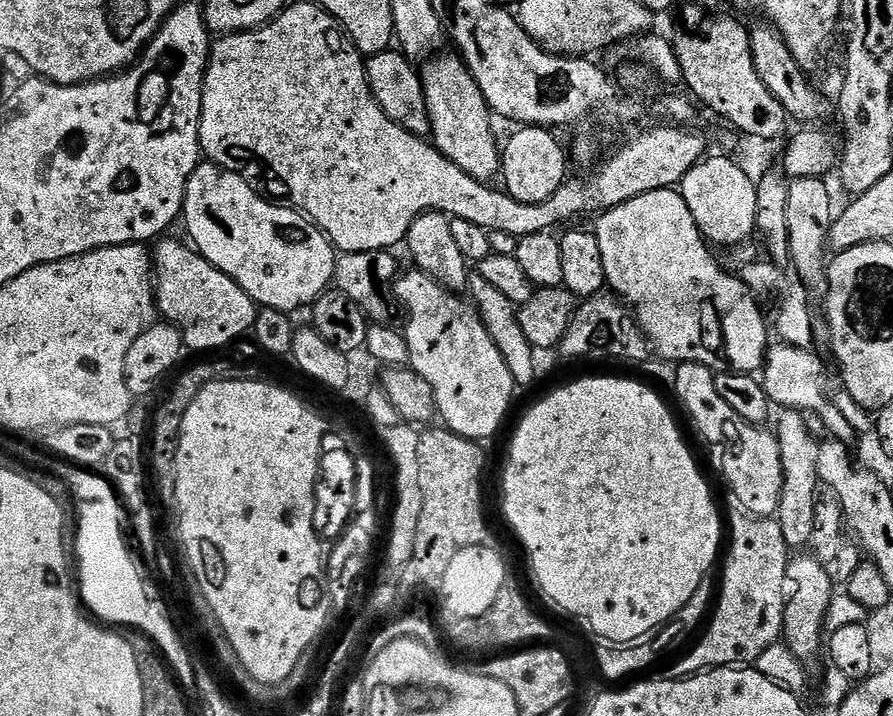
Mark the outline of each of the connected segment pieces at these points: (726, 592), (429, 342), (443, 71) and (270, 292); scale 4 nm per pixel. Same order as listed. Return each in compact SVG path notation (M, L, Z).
M736 510L732 516L732 545L727 545L726 556L728 552L728 561L724 564L724 581L719 582L718 592L720 588L720 601L716 604L716 613L712 616L712 621L708 624L708 629L704 632L704 637L697 642L692 648L692 653L689 656L684 656L676 665L673 666L671 675L676 678L686 676L695 676L697 672L702 672L710 668L726 668L729 666L748 666L753 662L759 661L760 655L766 649L771 648L773 644L781 639L784 630L784 606L786 603L786 585L788 584L788 561L790 559L790 549L786 538L782 538L782 526L775 518L766 516L752 516L749 512Z
M419 270L411 271L405 276L403 273L394 284L395 299L402 305L403 311L404 308L408 311L408 325L403 325L402 328L410 350L408 364L412 371L432 384L436 411L439 419L444 419L441 421L448 429L468 440L484 442L487 436L492 436L499 430L500 423L503 422L504 415L512 404L514 385L510 370L506 370L506 362L502 354L498 354L494 338L486 334L486 326L480 320L480 313L475 307L463 295L454 293L449 288L443 288L433 276Z
M433 55L423 61L420 81L426 94L426 110L430 114L431 143L445 156L454 162L470 178L492 182L502 172L502 148L496 144L496 132L492 129L494 113L488 107L478 82L470 74L459 55Z
M201 162L188 179L184 195L182 224L188 227L187 239L201 256L222 270L222 274L238 282L238 286L242 286L244 293L260 308L273 308L287 314L294 313L295 308L307 309L323 292L329 291L336 274L337 249L303 212L292 206L283 208L280 204L271 204L252 187L237 172L221 168L219 164Z

